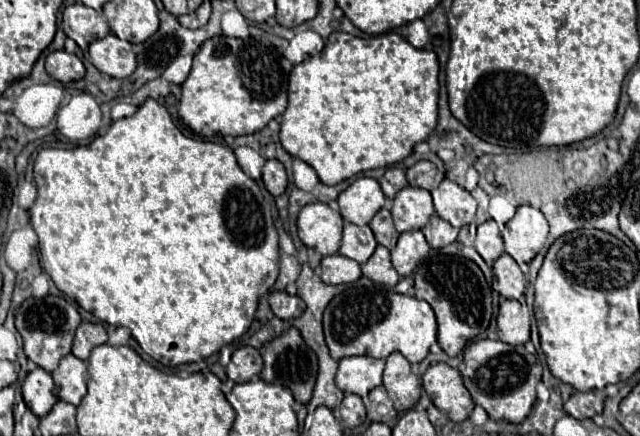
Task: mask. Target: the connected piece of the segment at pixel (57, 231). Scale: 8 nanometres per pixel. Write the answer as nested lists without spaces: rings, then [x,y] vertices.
[[[148,99],[132,117],[118,119],[110,125],[106,135],[96,137],[86,147],[74,149],[42,149],[34,163],[34,181],[38,187],[36,203],[32,205],[32,227],[40,239],[40,265],[52,277],[56,287],[74,299],[82,309],[96,315],[114,327],[128,327],[140,347],[164,367],[176,367],[182,363],[196,363],[218,353],[224,345],[242,337],[254,319],[258,299],[268,293],[278,277],[278,233],[270,217],[270,205],[264,201],[260,187],[250,179],[240,165],[232,149],[224,143],[184,137],[172,123],[172,117],[164,105]]]

